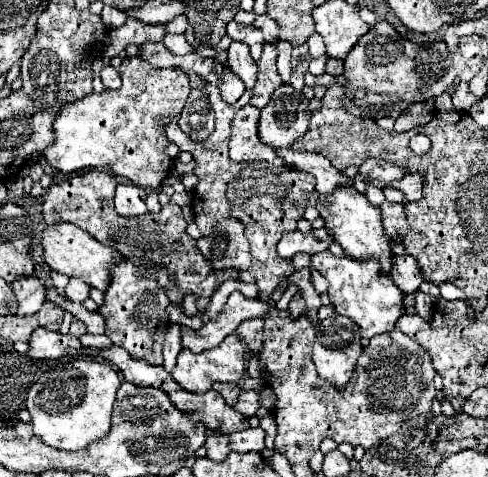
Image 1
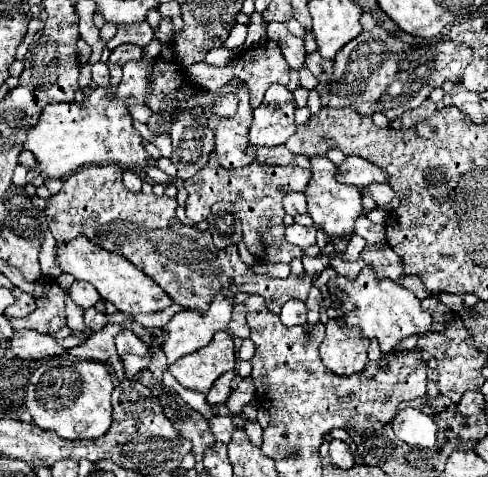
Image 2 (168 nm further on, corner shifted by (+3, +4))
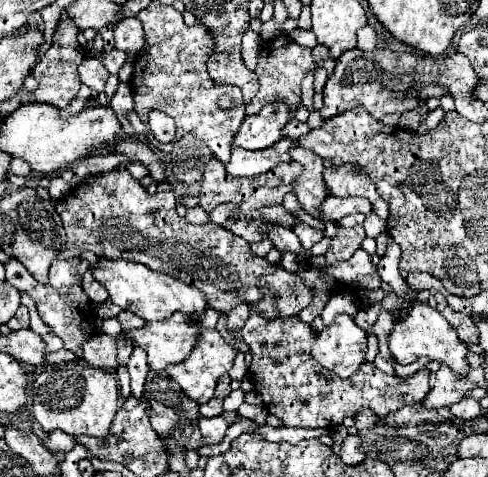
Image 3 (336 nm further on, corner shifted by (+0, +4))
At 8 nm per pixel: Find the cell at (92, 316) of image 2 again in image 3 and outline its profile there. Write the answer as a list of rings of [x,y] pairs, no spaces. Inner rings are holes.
[[[121,312],[119,314],[119,322],[121,322],[121,326],[123,326],[123,330],[133,330],[133,328],[141,328],[145,322],[139,318],[139,316],[135,316],[135,314],[129,314],[129,312]]]

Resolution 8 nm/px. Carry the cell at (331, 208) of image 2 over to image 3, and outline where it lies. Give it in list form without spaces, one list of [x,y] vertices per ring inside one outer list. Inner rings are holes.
[[[301,146],[291,148],[289,156],[291,156],[291,160],[295,160],[303,166],[303,172],[293,182],[293,192],[299,198],[301,208],[307,214],[317,218],[319,202],[329,194],[325,188],[325,182],[323,182],[323,158]]]

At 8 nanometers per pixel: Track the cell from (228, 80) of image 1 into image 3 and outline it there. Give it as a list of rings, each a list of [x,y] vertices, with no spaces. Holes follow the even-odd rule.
[[[287,36],[275,38],[271,42],[265,42],[259,54],[259,64],[257,64],[257,78],[259,78],[259,92],[253,98],[253,102],[247,106],[247,114],[253,116],[257,114],[265,104],[273,104],[273,102],[285,102],[289,106],[289,114],[291,118],[295,118],[295,112],[301,104],[301,80],[305,78],[307,72],[315,72],[317,64],[313,62],[313,54],[311,48],[299,46],[297,42],[293,42]]]

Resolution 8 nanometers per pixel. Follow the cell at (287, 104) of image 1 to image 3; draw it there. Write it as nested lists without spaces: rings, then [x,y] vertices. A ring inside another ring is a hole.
[[[267,104],[257,116],[247,116],[237,130],[233,144],[245,150],[269,148],[281,140],[281,128],[289,122],[289,112],[285,104]]]

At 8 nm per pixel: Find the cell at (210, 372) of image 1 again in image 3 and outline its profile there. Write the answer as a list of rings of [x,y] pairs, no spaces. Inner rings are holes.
[[[203,328],[201,334],[199,334],[199,338],[197,338],[197,344],[191,350],[191,354],[183,362],[165,368],[165,374],[171,376],[181,386],[181,390],[185,392],[187,398],[195,400],[197,404],[205,404],[209,398],[213,398],[215,384],[217,384],[219,376],[231,370],[233,360],[235,360],[235,354],[237,354],[237,350],[233,350],[221,338],[221,334],[215,328]]]

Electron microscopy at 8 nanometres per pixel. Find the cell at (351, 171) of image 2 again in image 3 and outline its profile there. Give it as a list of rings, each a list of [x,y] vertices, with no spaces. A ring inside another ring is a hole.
[[[331,166],[325,168],[323,180],[331,196],[365,196],[369,198],[373,212],[377,212],[383,220],[389,217],[387,202],[377,195],[373,182],[363,172],[355,172],[349,166]]]

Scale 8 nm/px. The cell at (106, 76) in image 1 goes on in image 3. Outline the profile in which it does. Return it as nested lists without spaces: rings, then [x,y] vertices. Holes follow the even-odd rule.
[[[85,58],[81,66],[77,68],[77,74],[79,74],[81,84],[89,86],[95,92],[103,92],[105,82],[109,78],[109,72],[99,64],[97,58]]]

